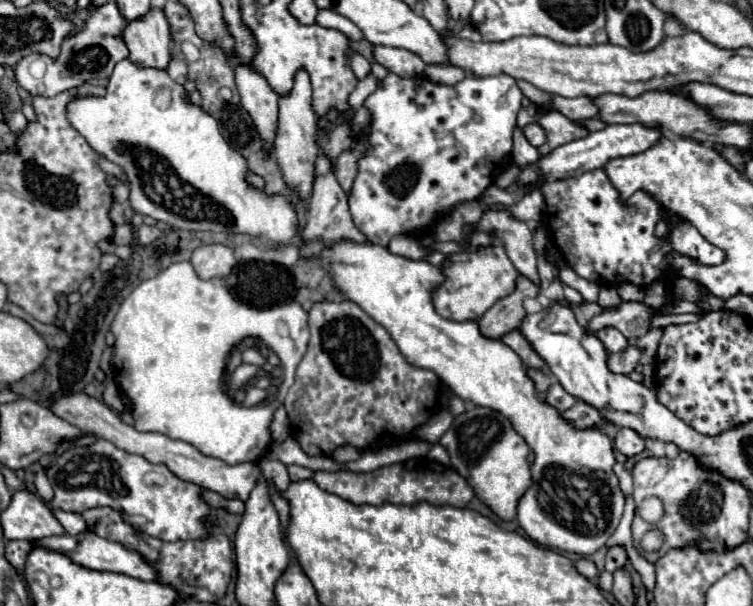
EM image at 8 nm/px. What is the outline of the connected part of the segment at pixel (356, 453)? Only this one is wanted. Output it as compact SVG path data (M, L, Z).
M343 445L339 449L335 449L335 455L333 459L339 461L339 463L345 463L345 461L355 461L361 457L361 449L355 449L353 445Z

